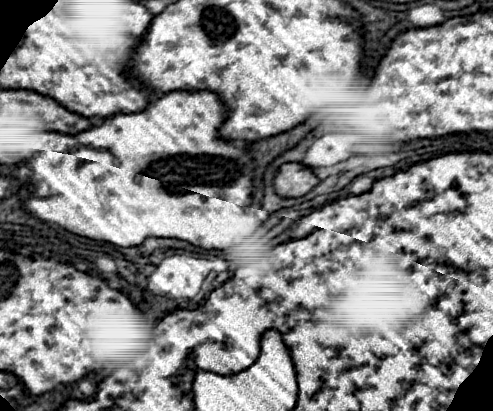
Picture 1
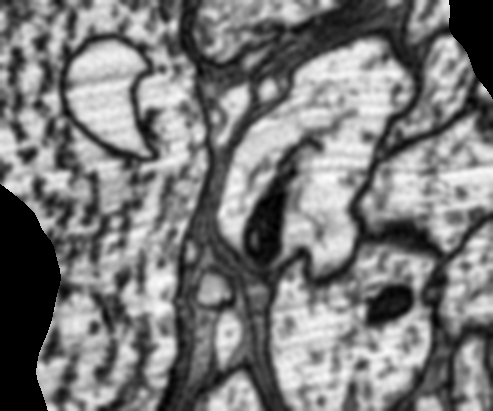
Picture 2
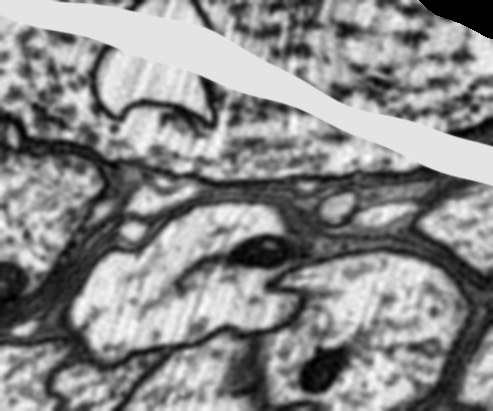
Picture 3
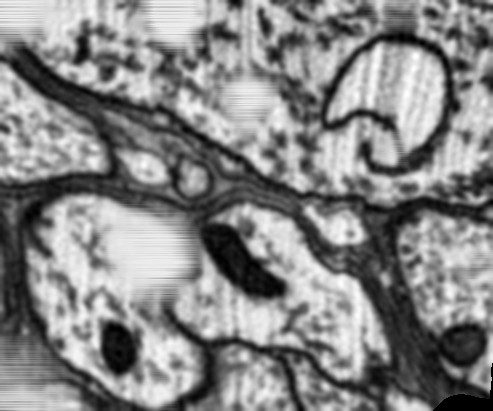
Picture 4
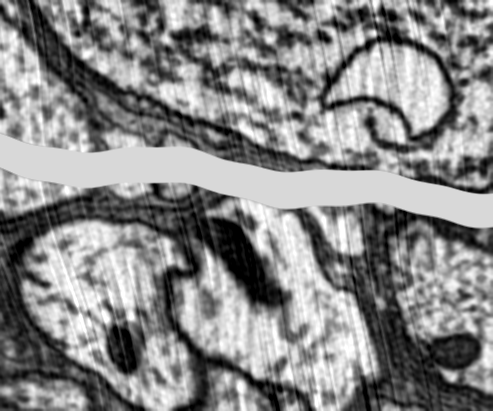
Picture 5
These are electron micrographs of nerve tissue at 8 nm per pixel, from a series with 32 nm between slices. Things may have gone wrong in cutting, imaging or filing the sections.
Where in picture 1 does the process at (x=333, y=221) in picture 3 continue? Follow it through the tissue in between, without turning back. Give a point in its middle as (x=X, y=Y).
(x=293, y=179)

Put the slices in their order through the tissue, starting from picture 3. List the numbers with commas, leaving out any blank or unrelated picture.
3, 2, 5, 4, 1

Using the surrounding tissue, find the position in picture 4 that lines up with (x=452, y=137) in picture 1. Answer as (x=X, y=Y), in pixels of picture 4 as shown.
(x=49, y=92)

